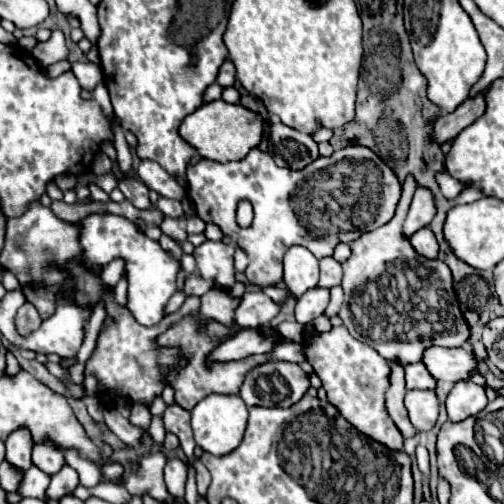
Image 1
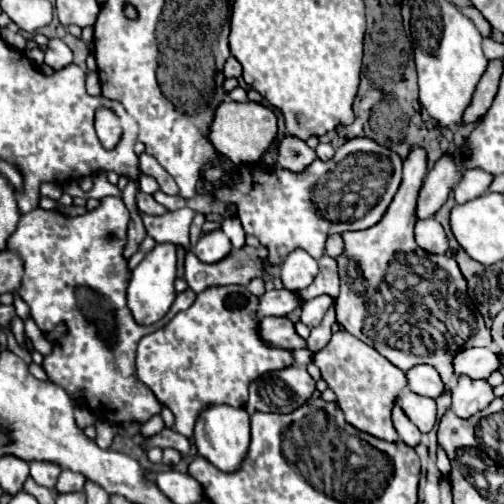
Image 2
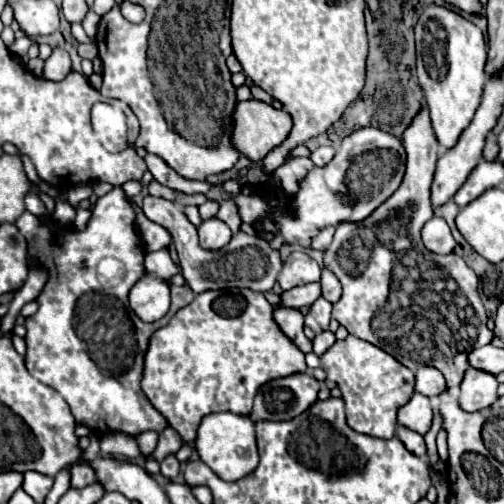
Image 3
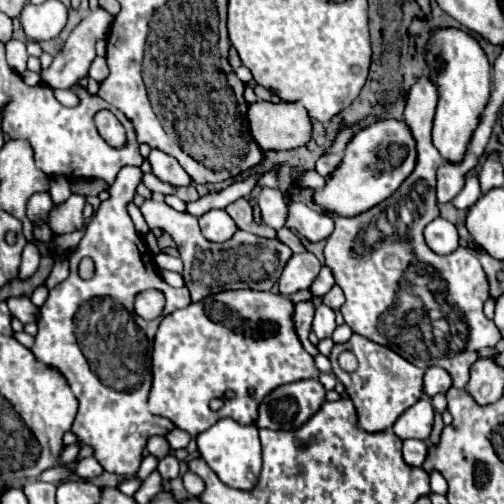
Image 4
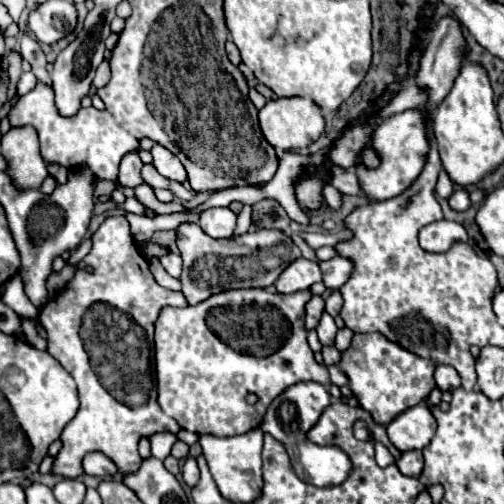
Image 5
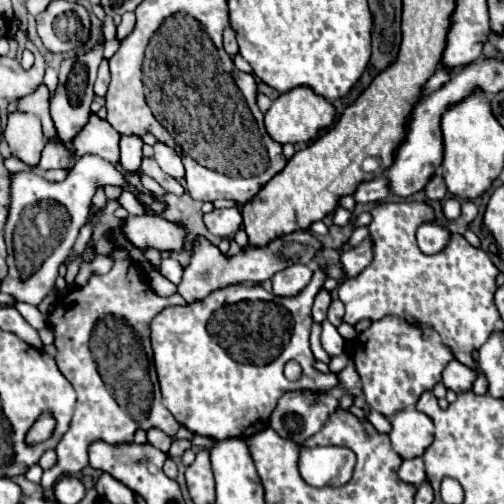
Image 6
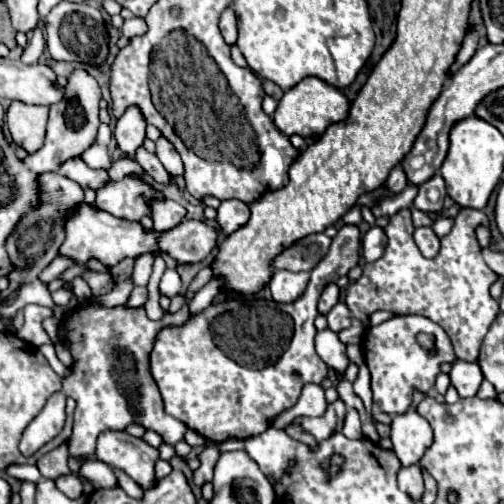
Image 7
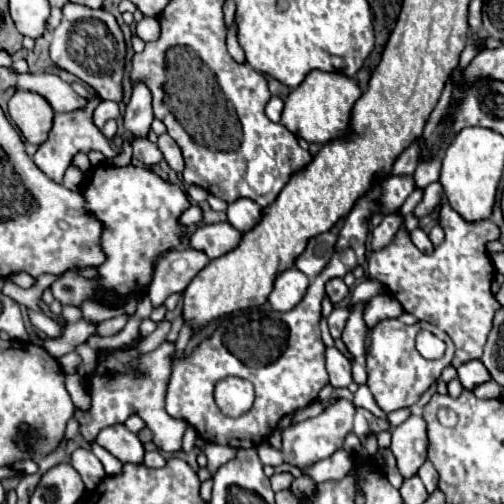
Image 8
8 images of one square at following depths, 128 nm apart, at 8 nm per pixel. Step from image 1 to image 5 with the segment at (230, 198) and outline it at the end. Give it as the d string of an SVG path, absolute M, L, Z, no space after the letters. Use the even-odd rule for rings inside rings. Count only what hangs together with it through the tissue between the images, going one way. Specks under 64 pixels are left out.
M406 110L402 114L394 114L390 118L384 118L372 136L370 146L378 152L380 156L380 166L376 170L368 170L362 164L356 166L356 174L362 186L364 196L372 198L372 200L388 200L394 198L398 194L402 194L422 172L424 164L426 164L426 156L430 150L430 142L428 142L428 122L430 114L426 110Z

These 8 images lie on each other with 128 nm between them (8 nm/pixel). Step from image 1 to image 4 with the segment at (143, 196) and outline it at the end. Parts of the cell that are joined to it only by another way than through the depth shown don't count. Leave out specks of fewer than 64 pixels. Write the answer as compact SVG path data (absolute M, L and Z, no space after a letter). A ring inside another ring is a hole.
M160 198L144 200L144 204L140 206L140 212L146 218L148 226L166 230L172 236L172 240L176 242L176 248L184 262L182 278L186 282L186 288L192 294L192 302L204 300L206 296L212 296L212 294L224 292L224 290L238 290L238 288L270 290L276 284L276 280L280 278L282 268L286 266L286 262L292 256L292 250L284 242L260 238L260 236L244 232L244 230L238 230L226 242L210 242L202 236L200 228L198 228L198 220L194 216L172 210Z

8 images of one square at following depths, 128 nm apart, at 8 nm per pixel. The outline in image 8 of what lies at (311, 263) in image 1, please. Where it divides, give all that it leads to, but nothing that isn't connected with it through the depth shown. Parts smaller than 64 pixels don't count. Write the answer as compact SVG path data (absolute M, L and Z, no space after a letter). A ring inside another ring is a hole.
M288 268L276 278L274 290L272 290L268 302L270 302L272 310L288 312L304 298L306 288L308 288L308 276L304 272L300 272L298 268Z

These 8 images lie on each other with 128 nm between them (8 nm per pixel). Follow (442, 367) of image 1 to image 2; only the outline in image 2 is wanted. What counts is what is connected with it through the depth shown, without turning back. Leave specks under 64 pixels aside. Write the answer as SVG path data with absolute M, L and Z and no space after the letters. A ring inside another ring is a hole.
M466 348L454 360L456 376L466 374L470 378L490 378L490 374L496 372L500 366L502 364L498 354L490 348Z

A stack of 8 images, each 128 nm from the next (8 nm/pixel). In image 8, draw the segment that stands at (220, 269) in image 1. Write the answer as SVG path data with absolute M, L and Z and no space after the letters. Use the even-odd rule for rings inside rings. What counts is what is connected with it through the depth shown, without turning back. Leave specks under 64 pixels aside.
M240 198L228 206L228 222L240 232L248 232L260 222L262 212L264 208L254 200Z

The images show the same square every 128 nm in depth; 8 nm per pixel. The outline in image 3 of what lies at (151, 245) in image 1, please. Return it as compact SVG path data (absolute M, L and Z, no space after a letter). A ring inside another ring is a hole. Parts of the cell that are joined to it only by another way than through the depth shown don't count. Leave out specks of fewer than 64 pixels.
M166 248L152 254L150 264L146 264L146 276L140 278L130 292L130 308L144 322L160 320L170 308L170 288L168 280L180 272Z

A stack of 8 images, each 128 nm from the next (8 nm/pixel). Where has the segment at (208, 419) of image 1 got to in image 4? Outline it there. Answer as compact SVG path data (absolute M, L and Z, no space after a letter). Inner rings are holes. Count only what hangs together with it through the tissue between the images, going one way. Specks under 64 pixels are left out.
M224 418L224 420L218 420L212 428L198 434L196 442L204 462L216 472L216 476L226 486L238 488L238 490L252 490L256 486L258 474L262 470L262 454L260 454L258 428L254 424L240 426L238 422Z

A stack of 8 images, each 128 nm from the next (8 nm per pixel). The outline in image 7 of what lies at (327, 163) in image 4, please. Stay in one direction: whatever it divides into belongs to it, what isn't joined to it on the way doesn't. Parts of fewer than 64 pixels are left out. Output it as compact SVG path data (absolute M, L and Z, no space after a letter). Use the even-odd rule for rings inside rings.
M398 164L398 166L392 168L392 172L390 172L390 176L388 176L388 180L386 180L384 186L392 188L392 192L396 192L396 194L400 194L408 186L408 178L406 178L406 172L404 172L402 164Z

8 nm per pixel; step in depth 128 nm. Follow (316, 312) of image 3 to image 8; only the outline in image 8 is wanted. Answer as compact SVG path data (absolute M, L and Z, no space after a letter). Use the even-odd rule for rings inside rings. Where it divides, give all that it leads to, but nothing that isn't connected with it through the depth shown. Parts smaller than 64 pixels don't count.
M326 348L326 368L332 388L348 388L352 384L352 368L344 354L336 348Z

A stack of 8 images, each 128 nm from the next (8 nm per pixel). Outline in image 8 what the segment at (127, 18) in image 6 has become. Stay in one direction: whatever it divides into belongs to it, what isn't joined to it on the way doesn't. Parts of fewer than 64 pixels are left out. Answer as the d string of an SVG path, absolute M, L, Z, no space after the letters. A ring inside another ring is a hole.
M144 18L136 24L136 34L144 40L144 42L154 42L160 38L160 22L158 18Z

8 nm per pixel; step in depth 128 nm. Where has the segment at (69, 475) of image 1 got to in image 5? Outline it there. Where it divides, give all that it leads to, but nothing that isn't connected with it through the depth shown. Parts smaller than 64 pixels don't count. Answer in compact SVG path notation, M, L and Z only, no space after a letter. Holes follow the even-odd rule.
M90 452L84 456L84 472L90 474L90 476L112 476L116 478L118 476L118 468L116 464L102 452Z

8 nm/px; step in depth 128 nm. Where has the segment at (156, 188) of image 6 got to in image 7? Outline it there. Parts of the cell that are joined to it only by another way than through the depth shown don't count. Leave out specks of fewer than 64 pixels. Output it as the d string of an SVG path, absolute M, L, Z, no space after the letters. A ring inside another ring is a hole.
M122 156L122 158L118 158L118 160L112 160L112 166L110 166L110 170L108 170L108 176L112 178L112 180L120 180L120 178L124 178L124 176L128 176L128 174L142 174L142 168L140 168L140 164L134 160L134 158L130 158L130 156Z

